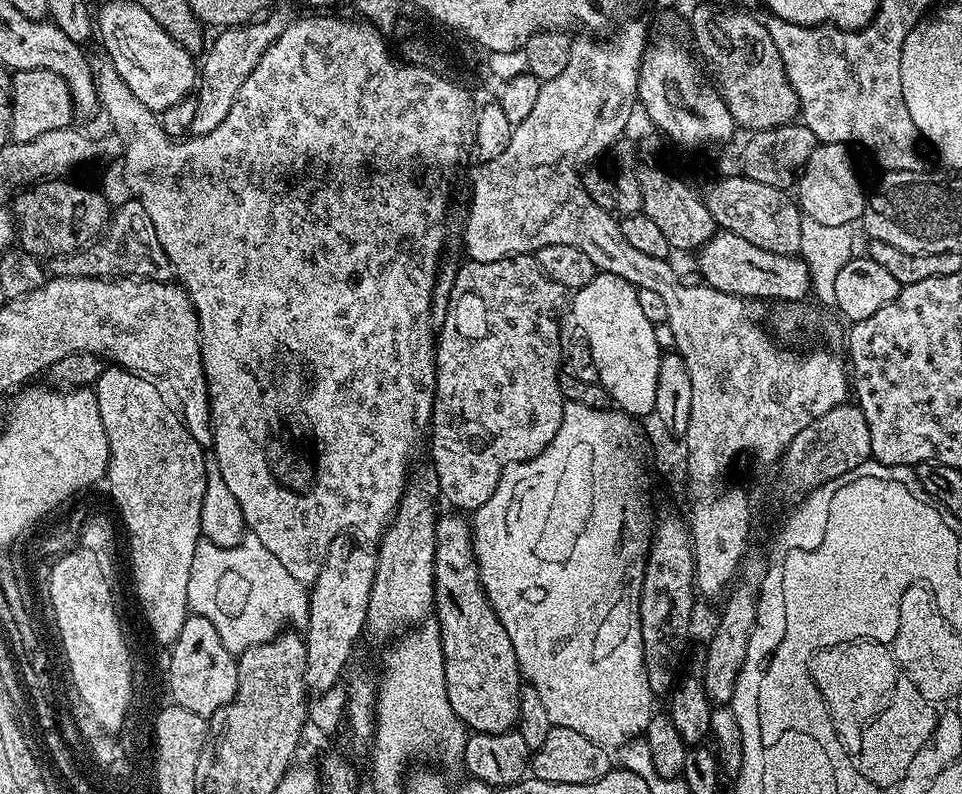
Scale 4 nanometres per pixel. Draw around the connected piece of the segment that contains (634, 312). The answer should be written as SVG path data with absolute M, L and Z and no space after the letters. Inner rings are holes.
M597 271L597 274L586 286L574 292L570 300L570 312L588 343L588 352L592 355L592 364L596 367L595 379L607 390L611 403L633 418L651 417L656 411L654 406L654 390L658 390L658 366L662 355L660 340L656 337L657 325L646 318L638 302L637 288L626 278L618 278L618 274Z

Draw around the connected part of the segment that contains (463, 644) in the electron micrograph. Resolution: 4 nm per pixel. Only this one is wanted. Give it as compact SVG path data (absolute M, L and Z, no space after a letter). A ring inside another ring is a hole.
M452 514L456 516L441 515L436 522L436 559L433 566L433 578L435 584L433 586L434 601L434 620L440 623L441 632L438 633L440 641L440 650L444 655L444 685L446 686L446 694L450 706L454 710L457 721L461 725L465 724L468 730L472 732L485 732L486 734L498 734L499 732L510 732L517 727L516 719L518 718L518 710L520 709L520 690L522 687L522 677L520 675L520 667L518 666L518 658L514 654L514 646L510 642L510 634L506 634L506 630L502 626L500 619L497 618L492 604L488 597L484 595L484 588L480 585L480 567L476 564L476 554L472 550L472 530L467 519L464 520L463 515Z

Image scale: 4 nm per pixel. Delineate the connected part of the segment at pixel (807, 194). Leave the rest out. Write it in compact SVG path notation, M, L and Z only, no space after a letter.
M819 143L810 154L810 158L802 167L796 182L796 189L798 188L796 200L805 217L826 226L850 226L854 224L854 221L857 223L863 217L867 195L860 186L860 180L856 176L848 152L850 152L849 147L842 143Z

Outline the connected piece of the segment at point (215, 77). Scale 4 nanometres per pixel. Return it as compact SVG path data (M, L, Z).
M276 6L247 24L223 29L217 35L220 37L213 44L211 41L207 45L202 56L204 64L202 60L198 68L198 87L194 92L194 122L190 122L188 127L192 136L210 134L210 130L215 130L226 119L226 114L230 114L230 106L234 106L234 98L238 98L238 90L242 90L242 82L246 82L250 70L258 66L262 54L266 54L266 50L288 29L293 19L293 13L290 14L286 9Z

